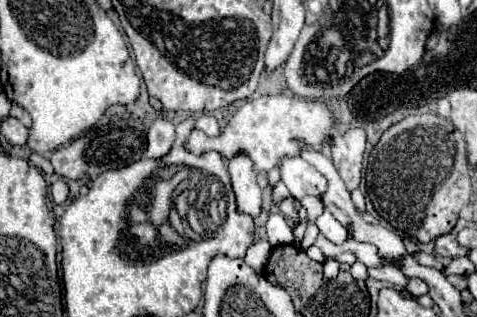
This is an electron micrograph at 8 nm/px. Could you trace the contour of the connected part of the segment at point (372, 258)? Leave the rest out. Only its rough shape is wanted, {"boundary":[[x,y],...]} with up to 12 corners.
{"boundary":[[361,244],[361,252],[353,252],[365,266],[393,264],[377,254],[371,244]]}

